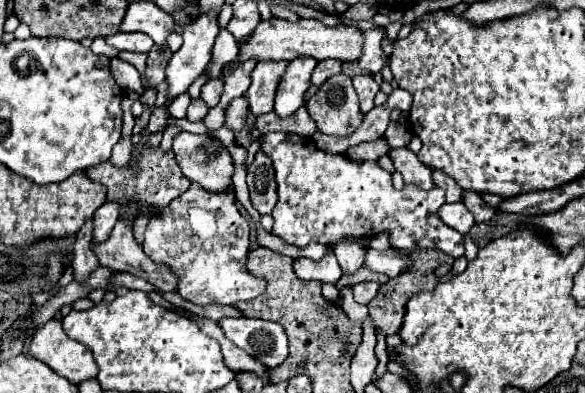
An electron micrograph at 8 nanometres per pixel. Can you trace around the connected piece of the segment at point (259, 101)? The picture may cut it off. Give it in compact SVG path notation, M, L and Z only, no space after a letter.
M266 61L258 63L252 71L252 85L244 93L244 99L248 101L248 109L252 115L262 115L272 111L274 93L278 89L278 83L282 75L286 73L288 61Z

